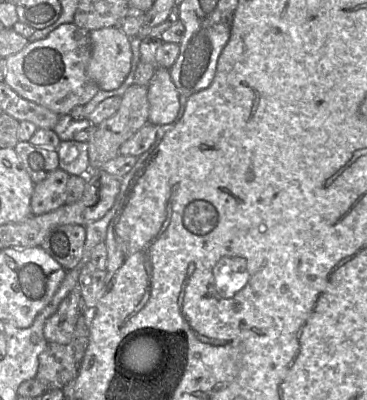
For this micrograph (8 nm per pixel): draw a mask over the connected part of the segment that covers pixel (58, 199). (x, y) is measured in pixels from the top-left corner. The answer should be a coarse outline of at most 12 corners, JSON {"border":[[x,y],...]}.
{"border":[[57,168],[35,184],[34,216],[66,204],[69,173]]}

